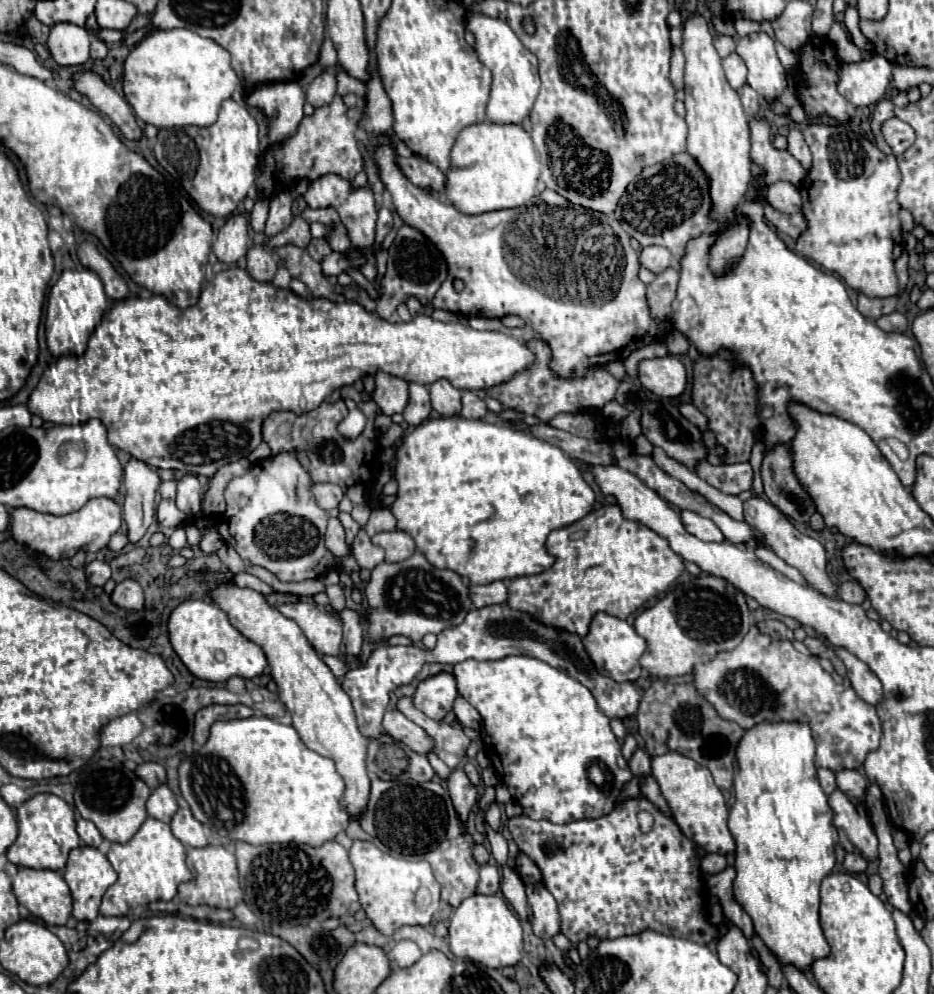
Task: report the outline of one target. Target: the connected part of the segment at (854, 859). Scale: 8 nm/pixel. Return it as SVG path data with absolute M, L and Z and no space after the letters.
M847 853L847 855L845 855L845 861L843 861L843 867L845 867L849 873L861 873L861 871L865 871L867 861L865 861L859 853Z

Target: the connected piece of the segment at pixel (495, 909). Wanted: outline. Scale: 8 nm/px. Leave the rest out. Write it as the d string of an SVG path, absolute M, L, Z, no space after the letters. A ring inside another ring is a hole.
M475 893L451 913L449 945L455 957L467 957L485 967L507 967L521 961L521 943L521 923L509 903L499 895Z

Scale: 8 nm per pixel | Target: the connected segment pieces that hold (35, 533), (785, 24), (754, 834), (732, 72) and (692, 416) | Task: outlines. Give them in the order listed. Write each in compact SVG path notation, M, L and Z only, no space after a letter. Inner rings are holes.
M109 497L91 499L85 507L67 515L45 515L23 507L11 511L11 531L15 541L29 545L33 551L45 553L51 559L63 559L63 557L73 557L79 549L83 551L103 549L111 539L111 535L119 531L121 515L123 515L123 507Z
M791 1L783 15L771 23L777 41L781 41L789 51L799 53L799 49L811 39L811 19L813 7L807 1Z
M761 723L761 725L755 725L753 729L745 731L745 735L739 741L739 747L737 747L737 773L735 773L735 797L737 797L737 801L735 801L735 805L731 807L731 813L729 813L729 831L731 831L731 835L737 843L737 849L735 849L737 851L737 857L735 857L737 877L735 877L735 883L733 883L735 899L747 911L747 915L751 917L755 933L763 939L763 943L767 945L771 955L777 959L777 963L781 967L793 965L799 971L803 971L805 975L809 975L813 961L829 957L829 953L831 953L831 947L829 947L829 943L827 943L827 939L821 931L821 925L819 925L819 885L835 867L835 853L833 853L833 849L835 849L835 827L831 825L833 813L831 813L831 807L827 805L827 795L819 787L813 755L815 755L815 741L811 737L809 725L805 725L805 723Z
M733 53L729 57L723 59L723 71L725 71L725 77L727 77L727 83L733 87L733 89L739 89L743 83L745 83L745 77L747 77L747 67L743 63L743 59Z
M679 403L679 413L683 413L683 417L687 417L693 425L697 425L701 429L707 425L707 417L703 413L699 413L691 403Z

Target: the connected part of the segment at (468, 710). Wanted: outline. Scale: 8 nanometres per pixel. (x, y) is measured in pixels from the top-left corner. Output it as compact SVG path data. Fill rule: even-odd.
M457 697L455 699L453 713L455 713L455 717L459 719L461 725L471 727L471 729L477 729L477 731L481 729L481 715L479 715L479 711L469 701L465 701L463 697Z

